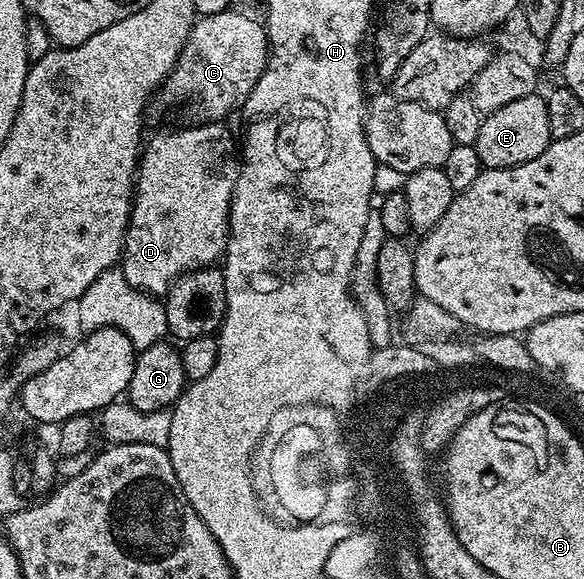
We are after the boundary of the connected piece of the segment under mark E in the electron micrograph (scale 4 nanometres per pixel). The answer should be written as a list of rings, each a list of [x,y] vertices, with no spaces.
[[[533,94],[518,98],[502,106],[502,110],[487,113],[478,130],[476,149],[484,168],[513,168],[522,162],[530,162],[542,154],[552,143],[550,134],[550,114],[546,114],[547,99],[543,95]]]

